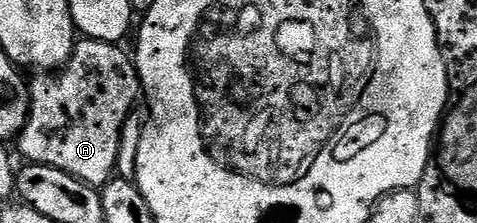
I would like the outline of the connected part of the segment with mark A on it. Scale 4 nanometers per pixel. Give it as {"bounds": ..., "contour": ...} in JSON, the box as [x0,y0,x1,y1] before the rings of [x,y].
{"bounds":[17,39,141,187],"contour":[[[90,39],[76,40],[75,49],[71,53],[71,58],[62,69],[51,71],[39,71],[34,74],[35,78],[30,78],[29,81],[29,96],[31,98],[31,111],[27,114],[27,121],[23,124],[23,130],[17,135],[19,141],[19,149],[23,152],[23,161],[33,165],[48,165],[54,169],[65,171],[69,175],[73,175],[77,179],[81,179],[86,185],[94,185],[102,187],[116,176],[117,169],[115,164],[119,161],[119,140],[123,137],[123,128],[127,125],[127,116],[131,113],[131,108],[135,105],[135,100],[140,100],[141,86],[139,83],[139,69],[136,67],[132,54],[127,53],[116,42],[113,41],[93,41]]]}

